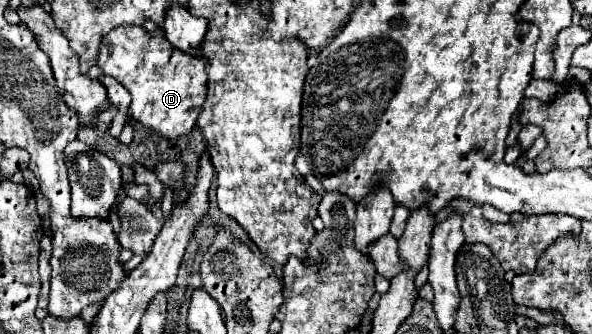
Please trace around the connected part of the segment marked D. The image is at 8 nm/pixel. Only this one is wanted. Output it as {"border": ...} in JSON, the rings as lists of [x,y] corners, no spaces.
{"border":[[[117,27],[103,37],[97,65],[131,93],[129,117],[173,141],[193,129],[205,103],[205,61],[199,55],[189,55],[171,47],[161,33],[155,39],[157,41],[153,41],[143,27]]]}

